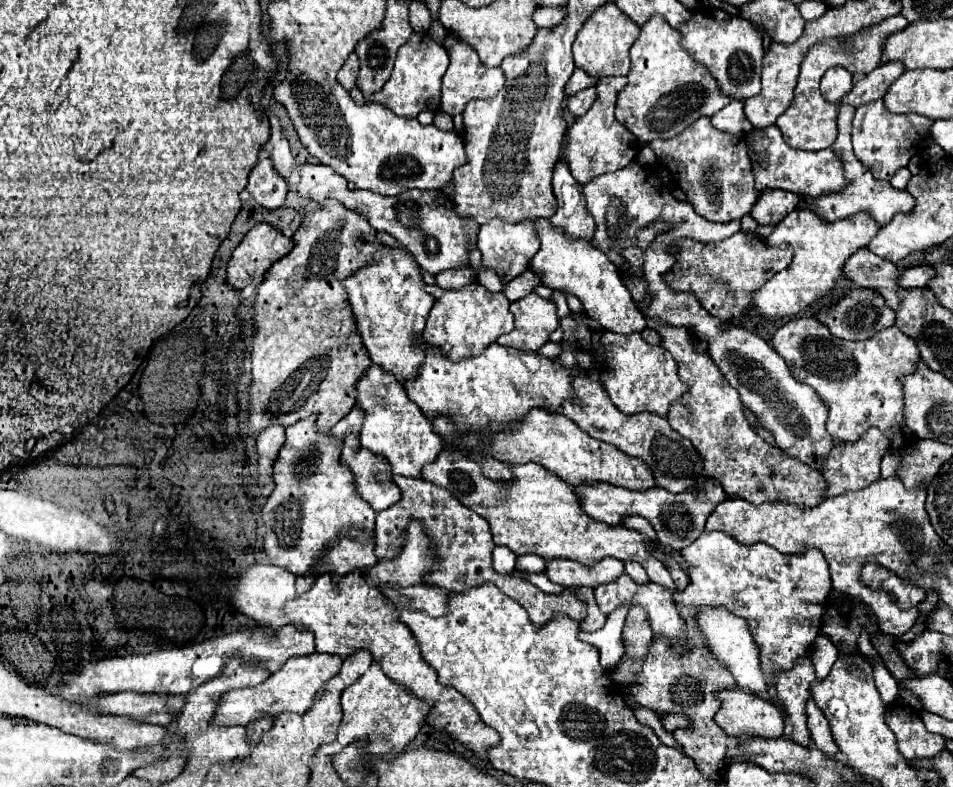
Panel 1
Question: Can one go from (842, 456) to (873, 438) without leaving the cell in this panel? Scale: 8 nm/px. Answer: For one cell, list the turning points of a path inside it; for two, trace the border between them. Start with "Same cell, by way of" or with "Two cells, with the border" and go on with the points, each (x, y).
Same cell, by way of (863, 447), (869, 447)

